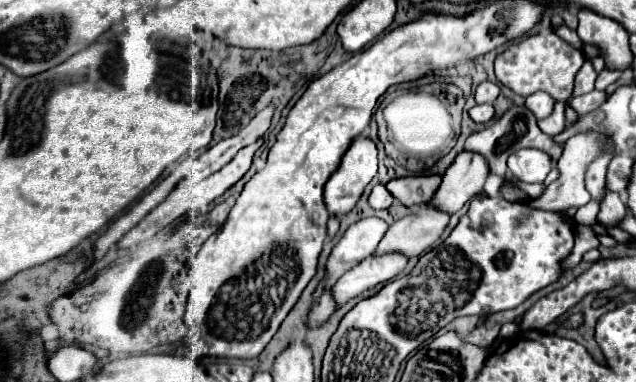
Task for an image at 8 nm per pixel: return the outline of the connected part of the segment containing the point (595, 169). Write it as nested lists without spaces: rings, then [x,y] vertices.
[[[602,153],[598,161],[590,163],[590,169],[586,169],[586,189],[592,195],[592,199],[604,197],[604,183],[606,183],[606,165],[612,161],[612,153]]]

